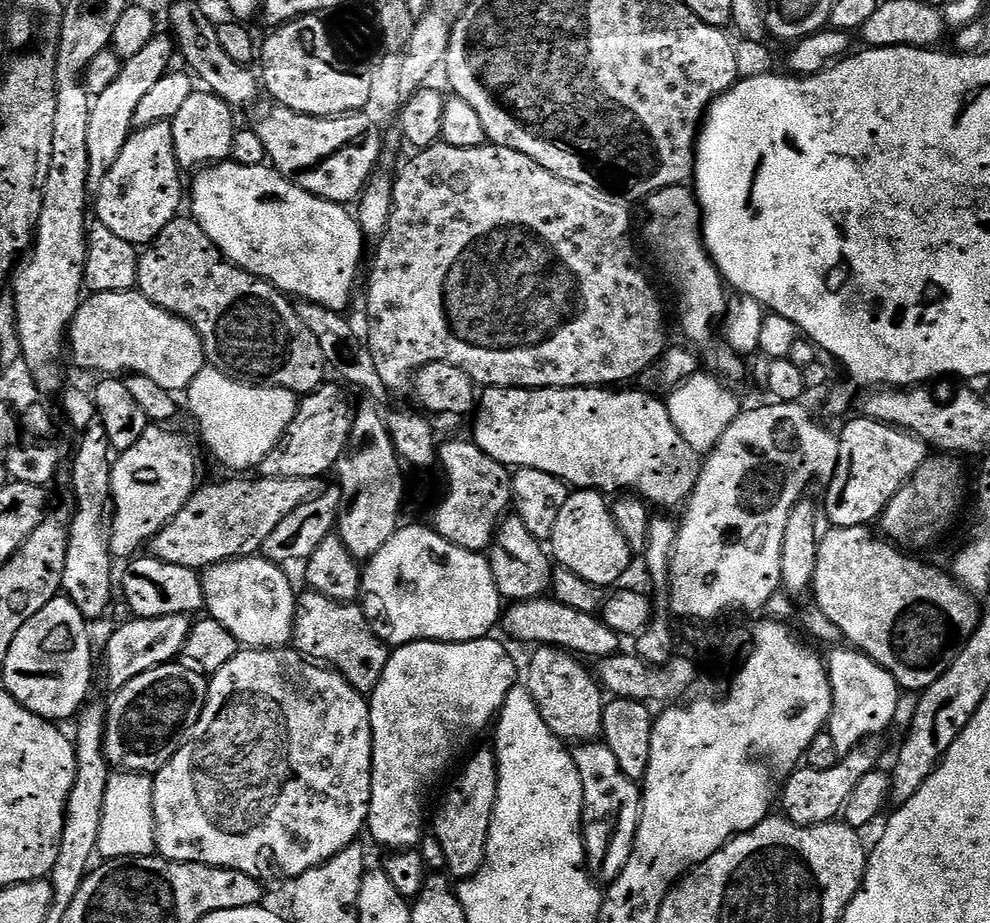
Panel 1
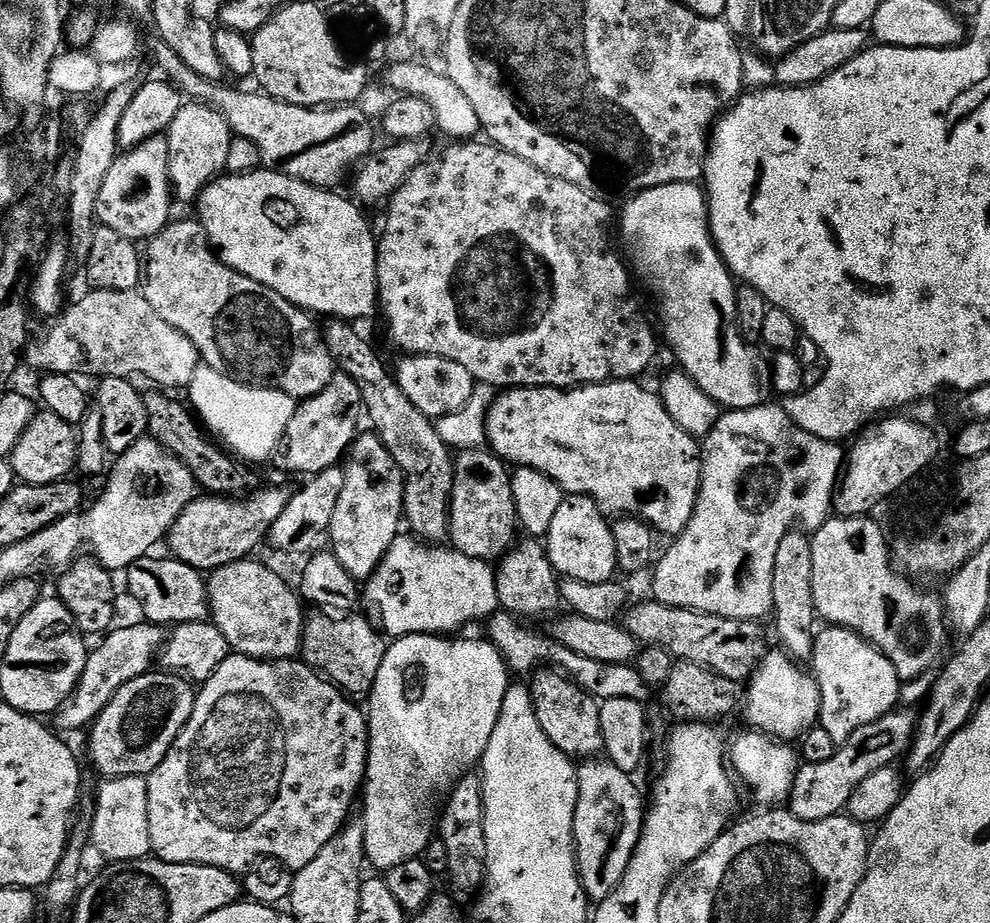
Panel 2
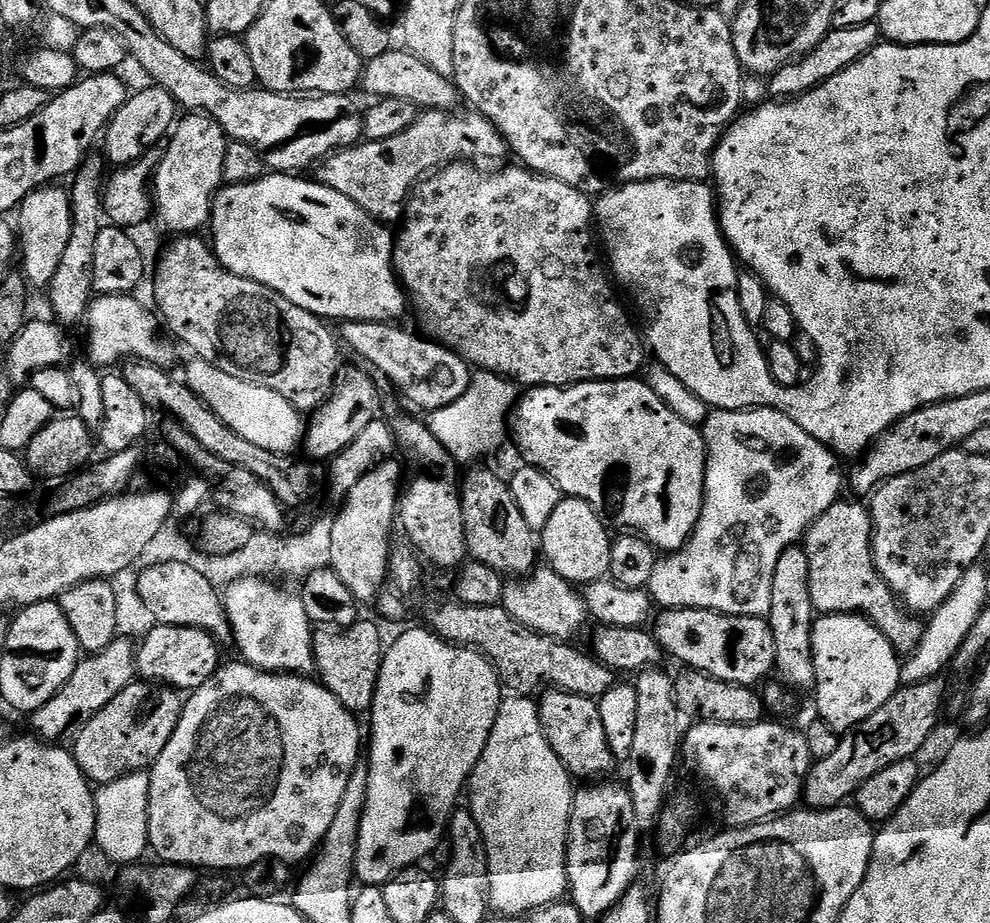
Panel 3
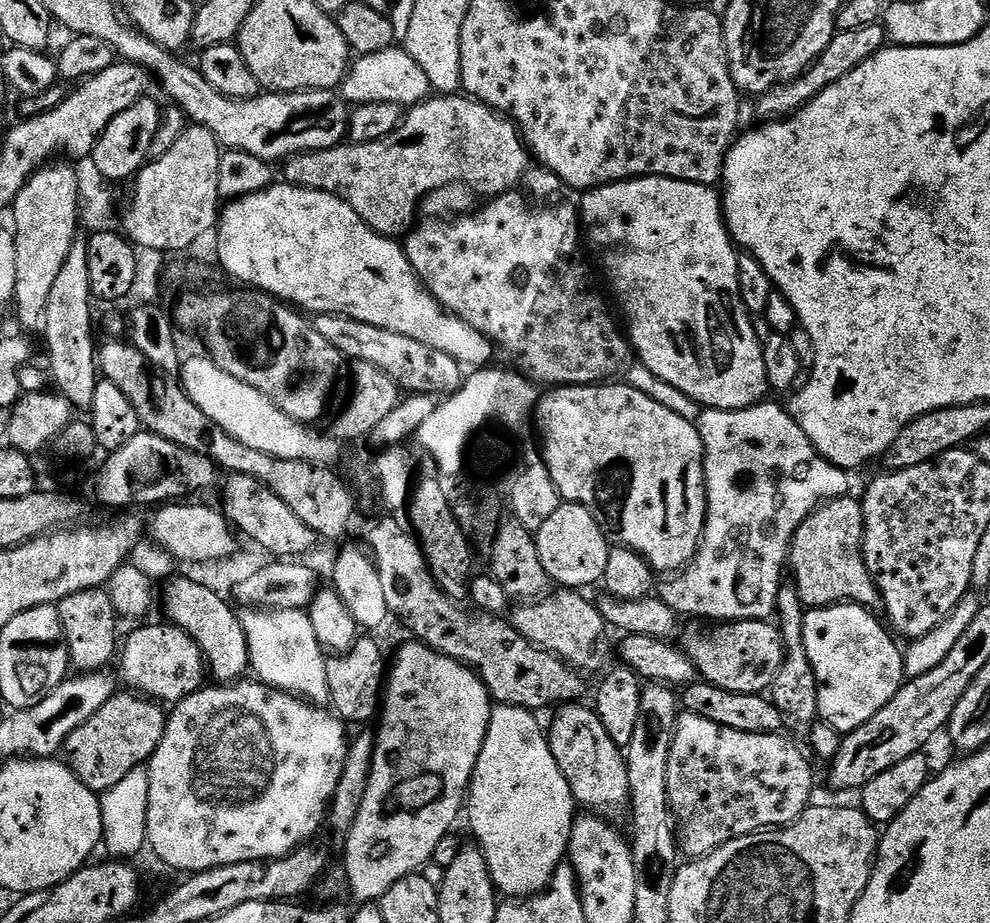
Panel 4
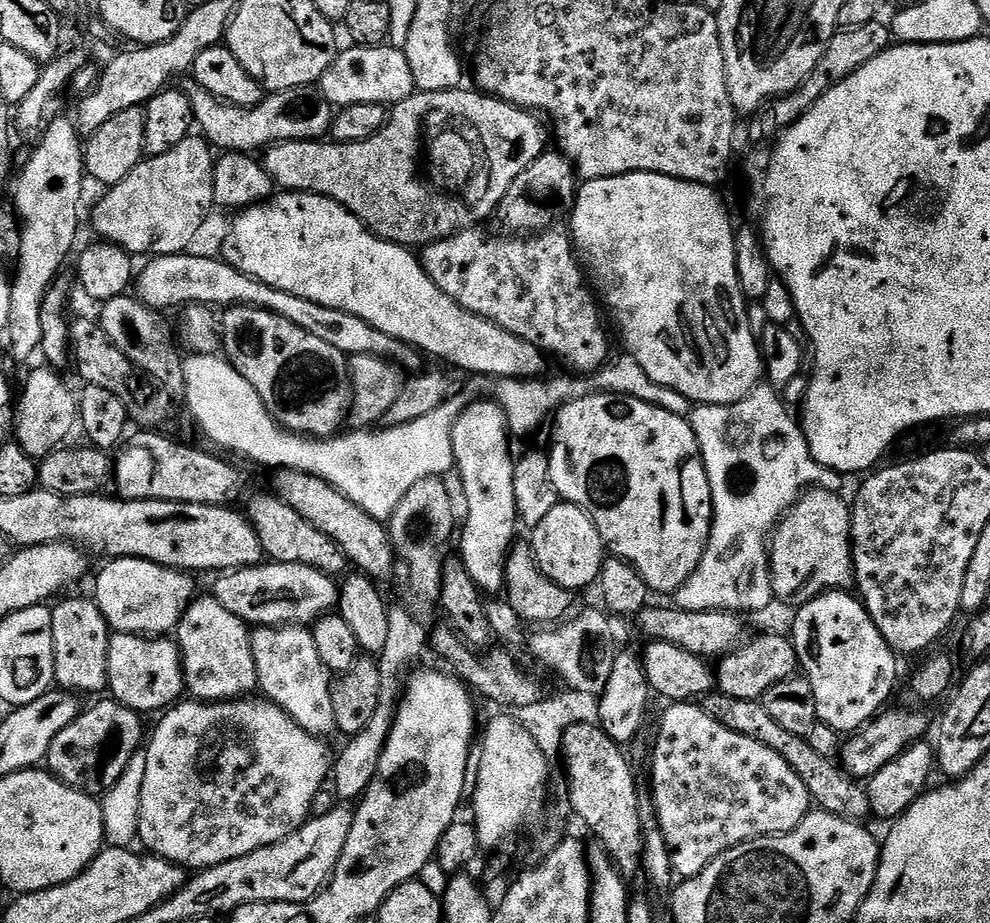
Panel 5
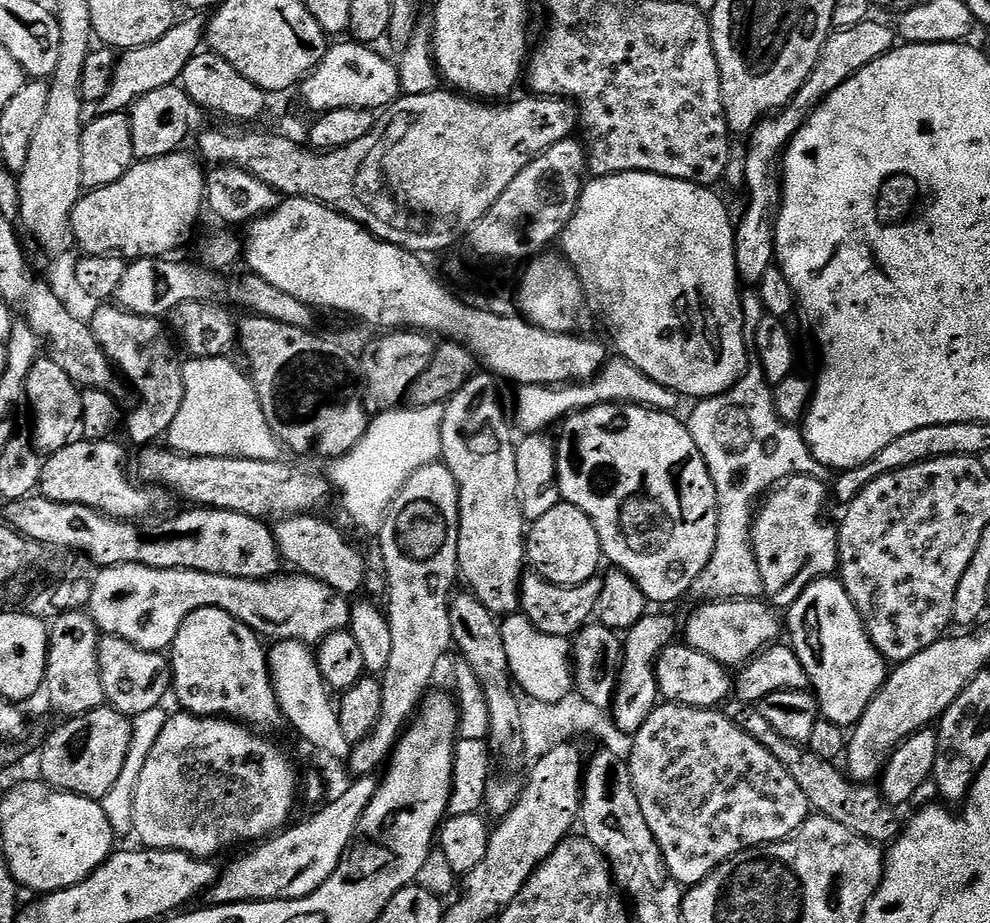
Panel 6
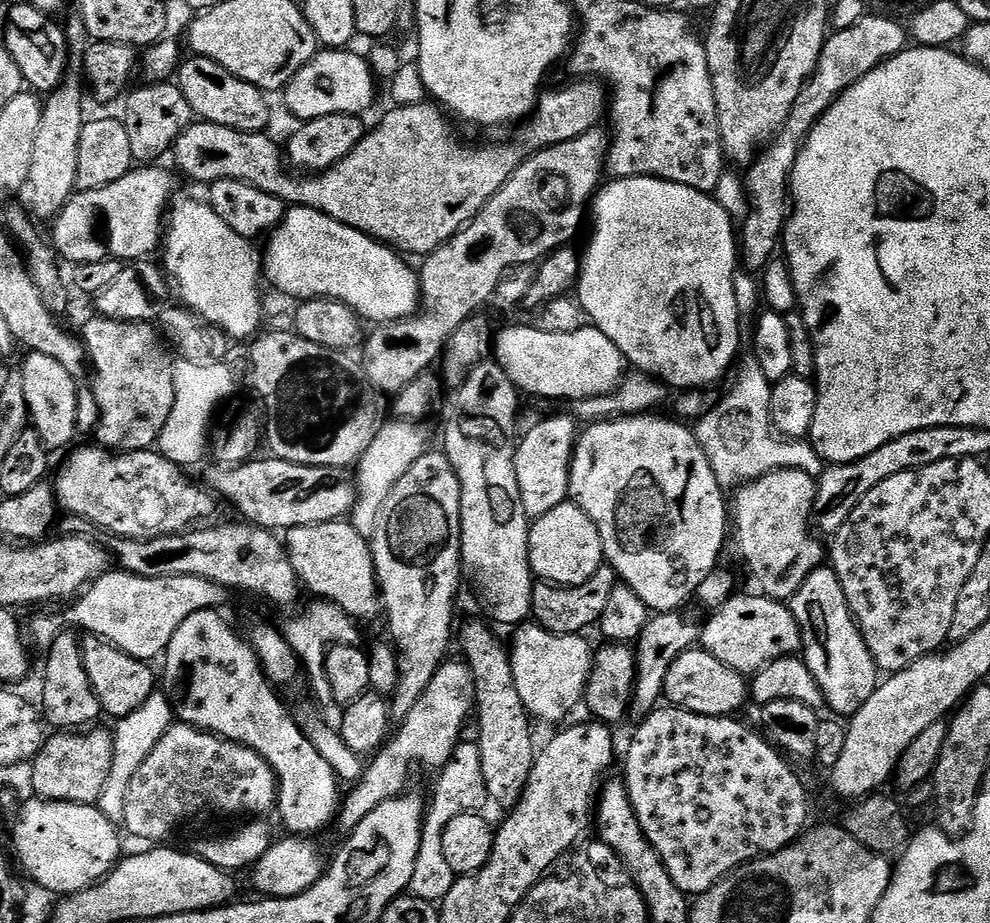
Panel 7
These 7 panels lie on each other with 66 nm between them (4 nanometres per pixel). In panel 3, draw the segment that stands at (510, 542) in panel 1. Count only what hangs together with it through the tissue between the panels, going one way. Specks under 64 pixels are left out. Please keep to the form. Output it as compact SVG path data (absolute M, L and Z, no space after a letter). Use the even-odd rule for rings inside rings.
M537 566L527 576L509 579L502 588L502 605L509 612L510 618L528 630L558 641L575 641L584 623L590 620L581 593L547 566Z

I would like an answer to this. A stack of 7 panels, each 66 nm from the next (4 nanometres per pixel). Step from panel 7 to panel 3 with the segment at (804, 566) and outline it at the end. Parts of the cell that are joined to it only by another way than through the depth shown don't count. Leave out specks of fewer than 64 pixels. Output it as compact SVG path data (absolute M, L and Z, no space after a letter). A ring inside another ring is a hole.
M837 502L834 506L830 506L830 510L826 510L826 514L822 514L812 523L802 540L802 547L810 566L810 598L812 599L812 607L820 614L859 614L863 616L864 619L869 620L869 622L892 643L892 648L897 654L910 654L920 645L920 639L923 637L925 625L923 623L919 624L919 622L916 621L919 619L917 619L915 615L905 611L900 601L896 599L895 594L890 591L886 586L886 582L876 572L876 567L872 561L872 518L869 509L865 507L865 505L863 508L860 504L844 503L845 502Z

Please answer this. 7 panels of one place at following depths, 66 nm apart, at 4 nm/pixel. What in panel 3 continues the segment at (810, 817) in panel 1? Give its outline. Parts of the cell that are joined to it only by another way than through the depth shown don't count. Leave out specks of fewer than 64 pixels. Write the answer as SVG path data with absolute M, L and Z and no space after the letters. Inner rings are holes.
M943 679L924 680L920 684L909 684L901 687L899 692L894 693L886 702L886 706L879 708L874 715L866 718L853 728L850 732L845 732L838 742L838 750L830 754L830 758L822 758L815 761L804 780L803 803L812 810L823 810L826 808L839 808L845 802L851 801L859 790L878 770L886 770L899 760L913 759L916 751L927 742L932 736L932 731L936 728L936 723L940 720L940 711L944 708L944 684Z

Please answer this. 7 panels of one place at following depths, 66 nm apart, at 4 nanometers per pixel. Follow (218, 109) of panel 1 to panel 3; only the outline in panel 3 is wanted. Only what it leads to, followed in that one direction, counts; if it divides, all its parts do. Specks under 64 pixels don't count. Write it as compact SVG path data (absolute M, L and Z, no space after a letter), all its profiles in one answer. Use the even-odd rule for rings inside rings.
M188 114L173 127L167 141L168 149L160 164L158 160L155 165L152 178L154 220L160 223L162 231L172 232L176 236L196 234L203 224L205 227L211 221L212 197L224 184L222 161L226 159L229 142L222 126L218 126L216 120L211 120L209 116Z

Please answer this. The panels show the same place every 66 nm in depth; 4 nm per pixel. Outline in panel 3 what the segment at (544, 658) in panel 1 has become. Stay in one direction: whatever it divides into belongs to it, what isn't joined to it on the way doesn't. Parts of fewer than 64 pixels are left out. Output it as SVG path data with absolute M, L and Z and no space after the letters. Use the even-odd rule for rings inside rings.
M548 690L539 697L538 707L540 725L548 739L548 745L552 747L554 754L558 754L564 769L577 781L592 782L597 778L607 777L604 775L612 767L617 767L618 761L610 750L610 742L606 742L606 729L602 727L602 714L595 699Z

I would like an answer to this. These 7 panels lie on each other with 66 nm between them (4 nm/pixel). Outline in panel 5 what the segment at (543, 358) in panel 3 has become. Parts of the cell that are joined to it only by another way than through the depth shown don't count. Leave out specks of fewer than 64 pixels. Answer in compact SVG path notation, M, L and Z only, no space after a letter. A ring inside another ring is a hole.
M483 227L467 228L444 240L423 245L422 263L434 286L438 286L442 294L454 298L458 306L502 326L526 342L537 344L545 353L553 352L573 368L573 373L591 374L600 371L610 360L608 332L604 329L605 317L586 279L585 269L572 247L569 229L560 227L546 228L543 232L528 234L523 238L513 238L508 234L487 236Z

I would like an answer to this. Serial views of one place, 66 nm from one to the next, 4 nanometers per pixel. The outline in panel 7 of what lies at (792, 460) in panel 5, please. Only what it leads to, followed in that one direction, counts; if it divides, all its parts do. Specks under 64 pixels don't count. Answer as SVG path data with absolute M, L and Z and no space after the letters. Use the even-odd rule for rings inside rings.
M748 356L743 360L744 357L738 364L740 373L736 376L736 385L699 417L694 428L696 440L702 446L720 487L735 490L779 468L797 468L819 478L826 464L811 443L803 439L781 438L774 431L770 414L773 385L768 382L759 358Z

